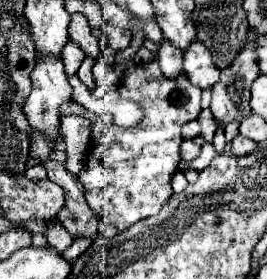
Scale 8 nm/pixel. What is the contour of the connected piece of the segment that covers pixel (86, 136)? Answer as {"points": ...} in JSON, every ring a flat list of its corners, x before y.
{"points":[[62,116,62,132,64,132,64,144,66,144,66,152,68,152,68,160,66,160,66,170,70,174,78,174,80,170,84,170,84,162,86,162,86,146,90,142,90,122,82,116]]}

